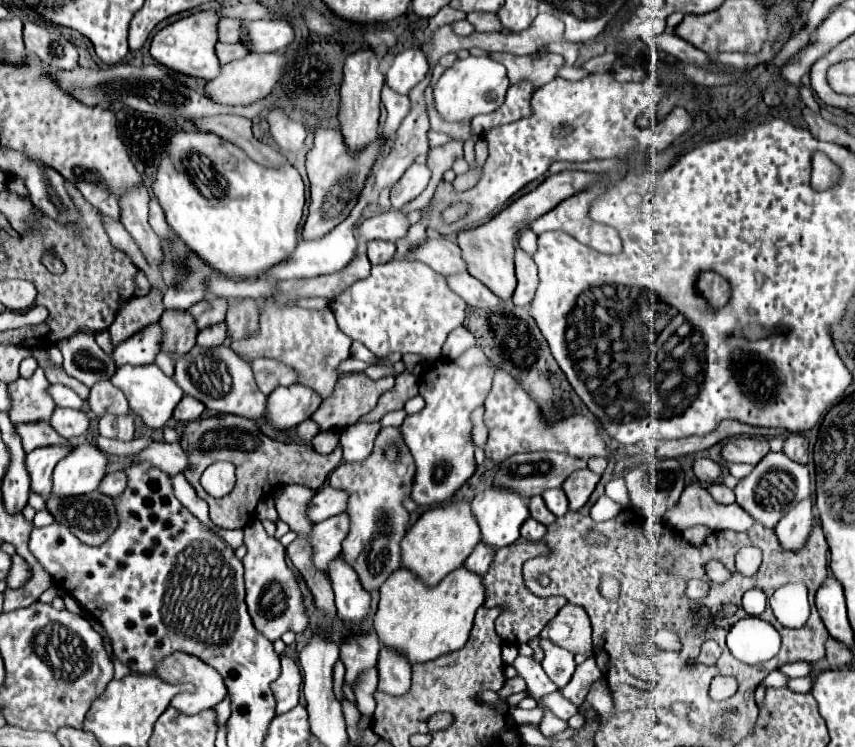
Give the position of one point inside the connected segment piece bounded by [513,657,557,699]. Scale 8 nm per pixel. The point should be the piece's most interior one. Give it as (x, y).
(538, 684)

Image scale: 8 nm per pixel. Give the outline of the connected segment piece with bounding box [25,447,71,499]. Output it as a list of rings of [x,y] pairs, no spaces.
[[[41,447],[27,455],[25,469],[31,479],[31,491],[43,499],[51,493],[51,473],[55,465],[69,453],[69,447]]]

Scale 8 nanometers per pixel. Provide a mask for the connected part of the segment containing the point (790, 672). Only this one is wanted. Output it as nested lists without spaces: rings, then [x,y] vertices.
[[[793,663],[793,665],[783,665],[779,671],[785,673],[787,677],[803,677],[803,675],[809,675],[811,665],[809,663]]]

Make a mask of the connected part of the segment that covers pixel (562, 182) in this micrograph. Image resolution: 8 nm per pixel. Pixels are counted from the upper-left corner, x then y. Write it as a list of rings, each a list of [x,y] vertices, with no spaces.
[[[563,171],[555,175],[550,175],[531,193],[519,197],[517,201],[513,201],[507,209],[503,209],[499,215],[495,215],[489,223],[479,225],[475,229],[469,231],[461,231],[457,237],[457,243],[463,251],[463,259],[467,261],[469,273],[479,279],[485,287],[489,287],[497,297],[501,297],[503,301],[511,299],[517,279],[515,279],[515,245],[513,241],[517,239],[519,229],[529,227],[535,219],[539,219],[541,215],[549,213],[553,207],[557,207],[563,199],[567,199],[569,195],[575,195],[579,191],[583,191],[589,183],[593,183],[593,179],[585,179],[585,177],[577,177],[581,175],[581,171]]]

